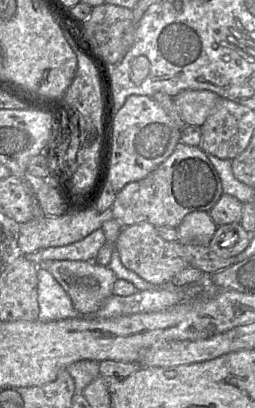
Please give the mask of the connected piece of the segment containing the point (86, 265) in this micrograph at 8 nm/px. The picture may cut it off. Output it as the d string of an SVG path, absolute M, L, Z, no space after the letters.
M50 260L39 267L54 276L81 316L94 313L113 294L117 279L109 266L95 261Z

